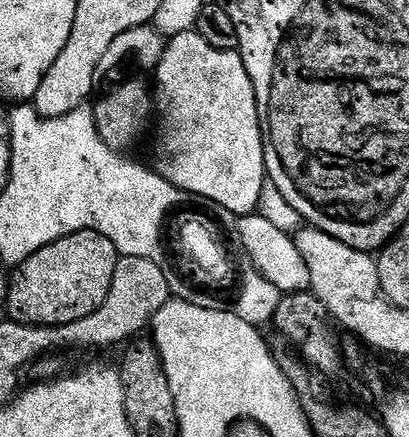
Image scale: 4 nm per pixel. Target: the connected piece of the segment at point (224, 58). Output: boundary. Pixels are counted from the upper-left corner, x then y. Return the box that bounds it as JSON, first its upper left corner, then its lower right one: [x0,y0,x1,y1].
[153,29,267,217]

